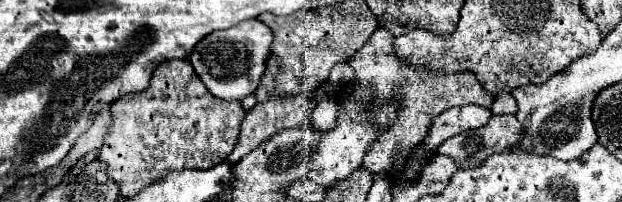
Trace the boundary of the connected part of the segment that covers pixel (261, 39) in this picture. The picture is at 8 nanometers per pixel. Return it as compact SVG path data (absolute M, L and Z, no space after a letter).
M247 20L239 26L227 30L215 30L207 34L201 42L197 42L189 60L197 72L197 76L205 82L211 94L223 100L243 100L247 94L255 92L261 84L261 78L267 68L267 58L271 54L273 44L271 28L261 20Z

